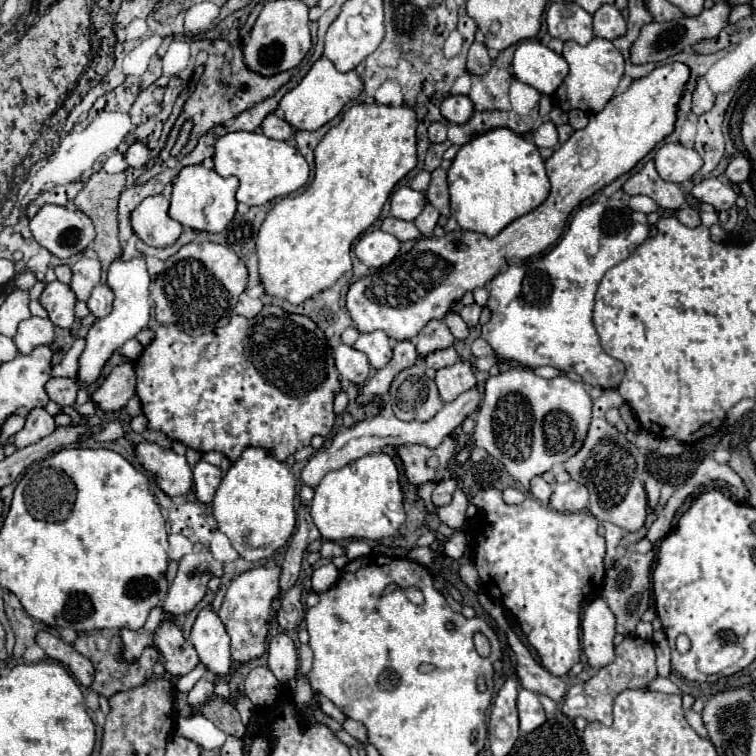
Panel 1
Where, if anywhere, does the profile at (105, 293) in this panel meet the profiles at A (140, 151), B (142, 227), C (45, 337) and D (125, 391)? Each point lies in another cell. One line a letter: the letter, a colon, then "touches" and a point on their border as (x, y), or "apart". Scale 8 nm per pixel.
A: apart
B: apart
C: apart
D: apart

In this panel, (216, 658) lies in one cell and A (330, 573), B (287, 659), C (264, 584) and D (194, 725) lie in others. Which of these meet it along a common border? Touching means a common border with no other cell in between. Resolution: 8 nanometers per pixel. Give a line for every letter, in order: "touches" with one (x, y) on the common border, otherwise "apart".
A: apart
B: apart
C: touches (228, 636)
D: apart

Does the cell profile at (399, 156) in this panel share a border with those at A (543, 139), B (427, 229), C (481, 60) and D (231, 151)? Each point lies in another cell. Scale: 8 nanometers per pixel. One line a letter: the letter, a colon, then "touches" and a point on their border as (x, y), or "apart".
A: apart
B: apart
C: apart
D: touches (288, 195)

